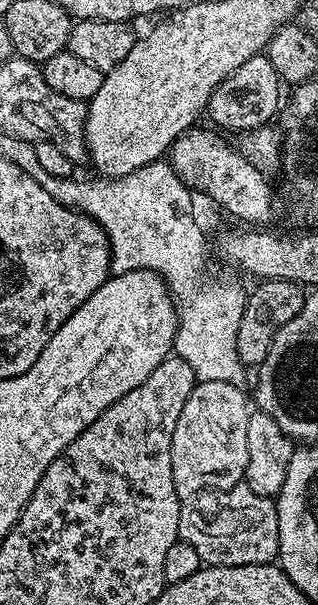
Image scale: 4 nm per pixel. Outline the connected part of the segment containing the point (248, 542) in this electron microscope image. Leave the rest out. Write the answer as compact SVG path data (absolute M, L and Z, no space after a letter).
M246 482L224 492L198 492L179 505L179 539L197 550L204 565L245 566L269 564L279 554L276 501L257 494Z

